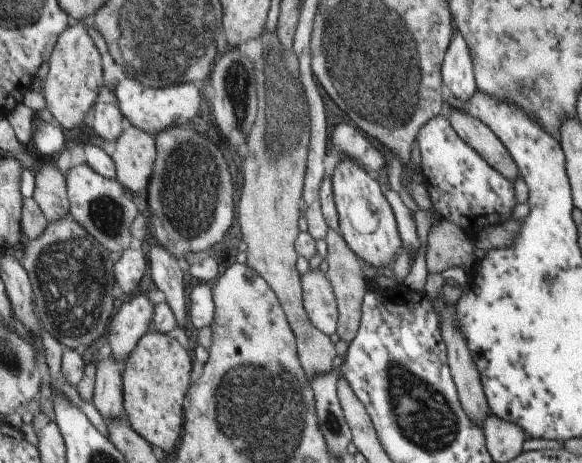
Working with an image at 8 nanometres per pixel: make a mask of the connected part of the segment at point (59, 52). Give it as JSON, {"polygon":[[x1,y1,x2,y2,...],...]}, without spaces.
{"polygon":[[82,22,67,27,59,35,47,63,48,72,44,81,41,81,45,108,54,122,64,129,76,128,82,123,89,107,94,105,94,99,103,84,100,54]]}

